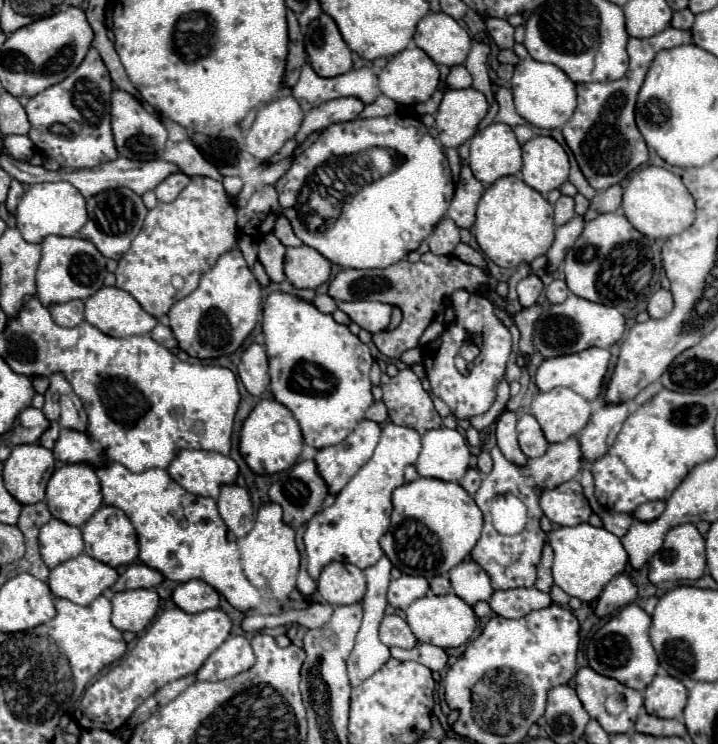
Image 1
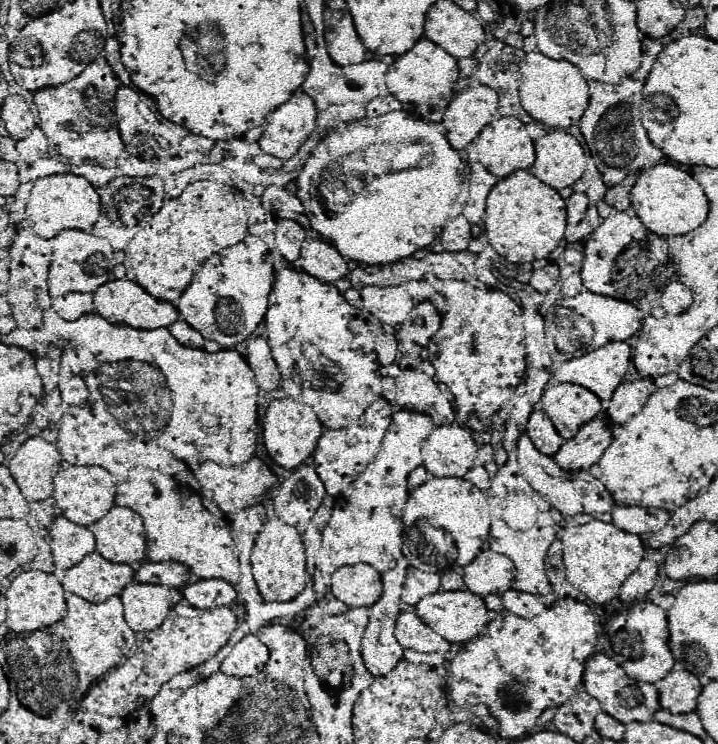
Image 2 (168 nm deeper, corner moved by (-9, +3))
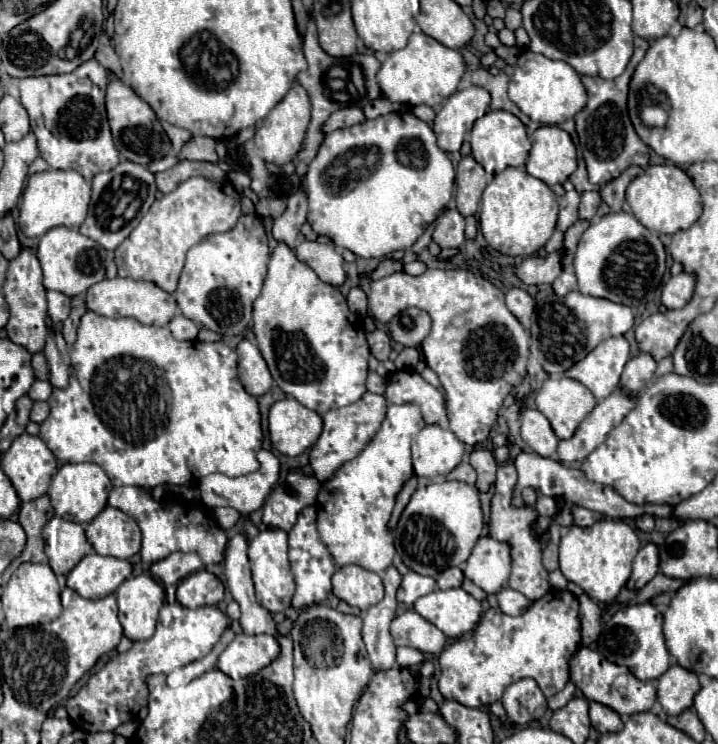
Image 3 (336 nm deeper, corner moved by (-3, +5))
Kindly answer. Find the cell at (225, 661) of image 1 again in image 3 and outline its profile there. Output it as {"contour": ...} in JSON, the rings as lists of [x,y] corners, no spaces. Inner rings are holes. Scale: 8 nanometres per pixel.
{"contour":[[[239,633],[229,643],[229,647],[219,655],[217,669],[237,681],[237,679],[245,679],[249,675],[255,675],[259,669],[267,667],[277,655],[279,655],[279,643],[275,641],[275,637],[271,637],[271,635],[253,635],[253,637],[249,637],[245,633]]]}

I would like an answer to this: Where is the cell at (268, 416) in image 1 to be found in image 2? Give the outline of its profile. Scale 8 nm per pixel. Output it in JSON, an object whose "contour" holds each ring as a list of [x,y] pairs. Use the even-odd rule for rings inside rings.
{"contour":[[[283,397],[269,405],[269,411],[265,417],[265,447],[269,457],[275,463],[283,467],[295,467],[301,461],[305,461],[305,457],[313,451],[319,433],[321,433],[321,423],[313,413],[313,409],[307,407],[305,403],[299,403],[291,397]]]}

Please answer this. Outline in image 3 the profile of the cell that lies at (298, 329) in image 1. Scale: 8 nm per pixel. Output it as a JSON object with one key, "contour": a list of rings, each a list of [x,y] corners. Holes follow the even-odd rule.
{"contour":[[[279,243],[271,255],[269,271],[263,283],[261,295],[253,303],[253,331],[263,359],[269,365],[271,377],[285,395],[295,397],[307,409],[325,415],[331,409],[351,405],[367,391],[367,361],[369,347],[365,341],[365,329],[361,319],[349,311],[345,297],[337,287],[319,281],[315,271],[301,263],[295,253]]]}

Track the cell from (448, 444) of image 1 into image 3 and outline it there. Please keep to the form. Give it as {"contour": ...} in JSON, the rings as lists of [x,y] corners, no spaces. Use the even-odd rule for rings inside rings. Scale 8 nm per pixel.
{"contour":[[[425,425],[415,437],[415,457],[413,469],[417,477],[445,477],[463,459],[463,443],[455,437],[451,429],[439,425]]]}

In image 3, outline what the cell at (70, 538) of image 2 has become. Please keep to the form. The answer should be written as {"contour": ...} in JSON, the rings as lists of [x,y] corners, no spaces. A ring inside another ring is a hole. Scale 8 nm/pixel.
{"contour":[[[53,517],[43,529],[43,537],[45,555],[49,557],[49,565],[55,575],[67,575],[85,555],[87,539],[79,523]]]}

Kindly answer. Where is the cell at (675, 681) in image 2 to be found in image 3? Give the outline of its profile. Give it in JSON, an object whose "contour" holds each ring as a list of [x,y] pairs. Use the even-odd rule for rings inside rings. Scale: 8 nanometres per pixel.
{"contour":[[[673,665],[657,679],[657,699],[667,715],[679,715],[693,705],[693,697],[699,691],[697,675]]]}

